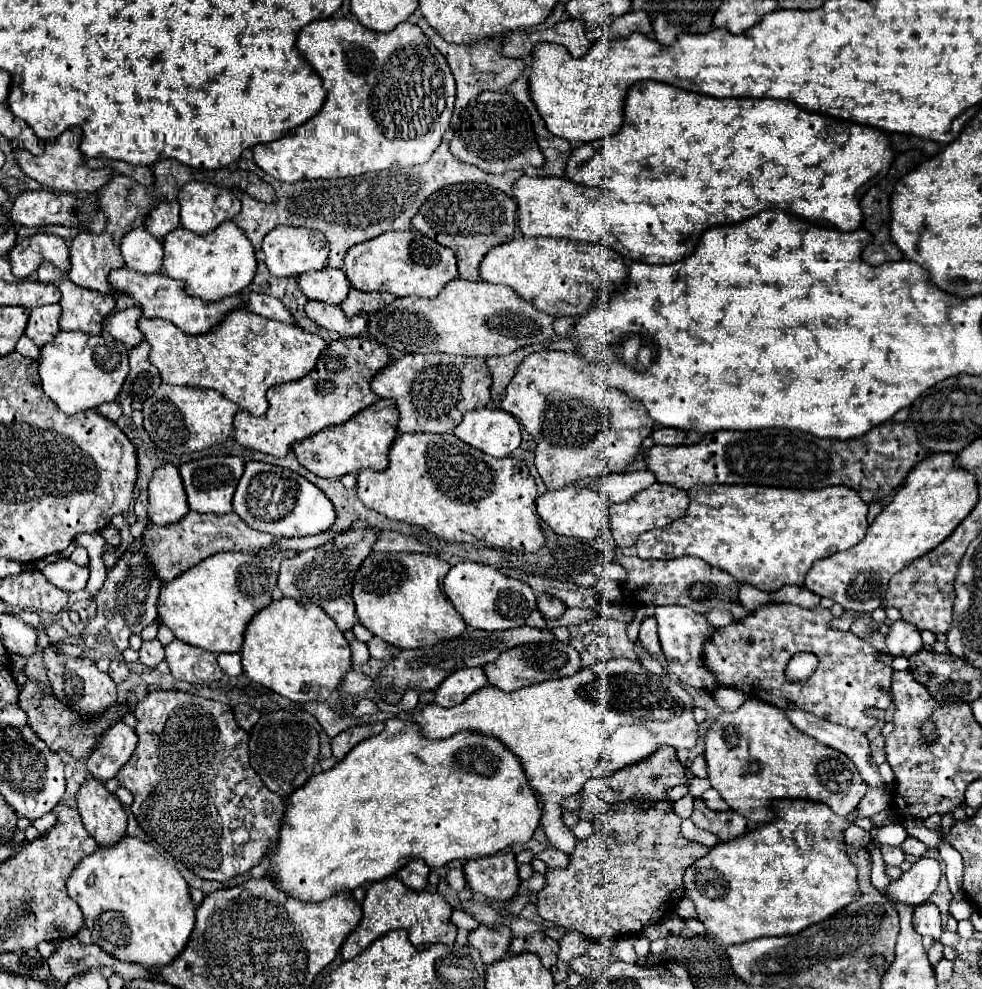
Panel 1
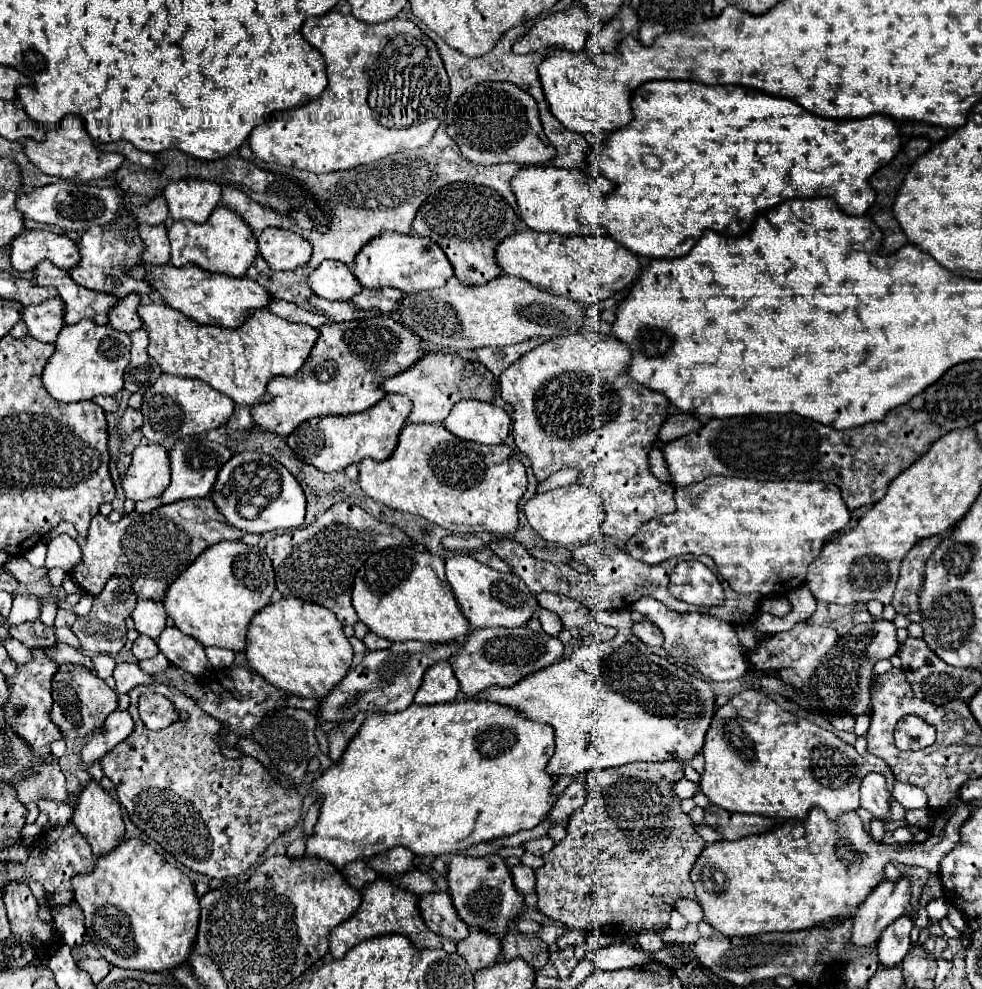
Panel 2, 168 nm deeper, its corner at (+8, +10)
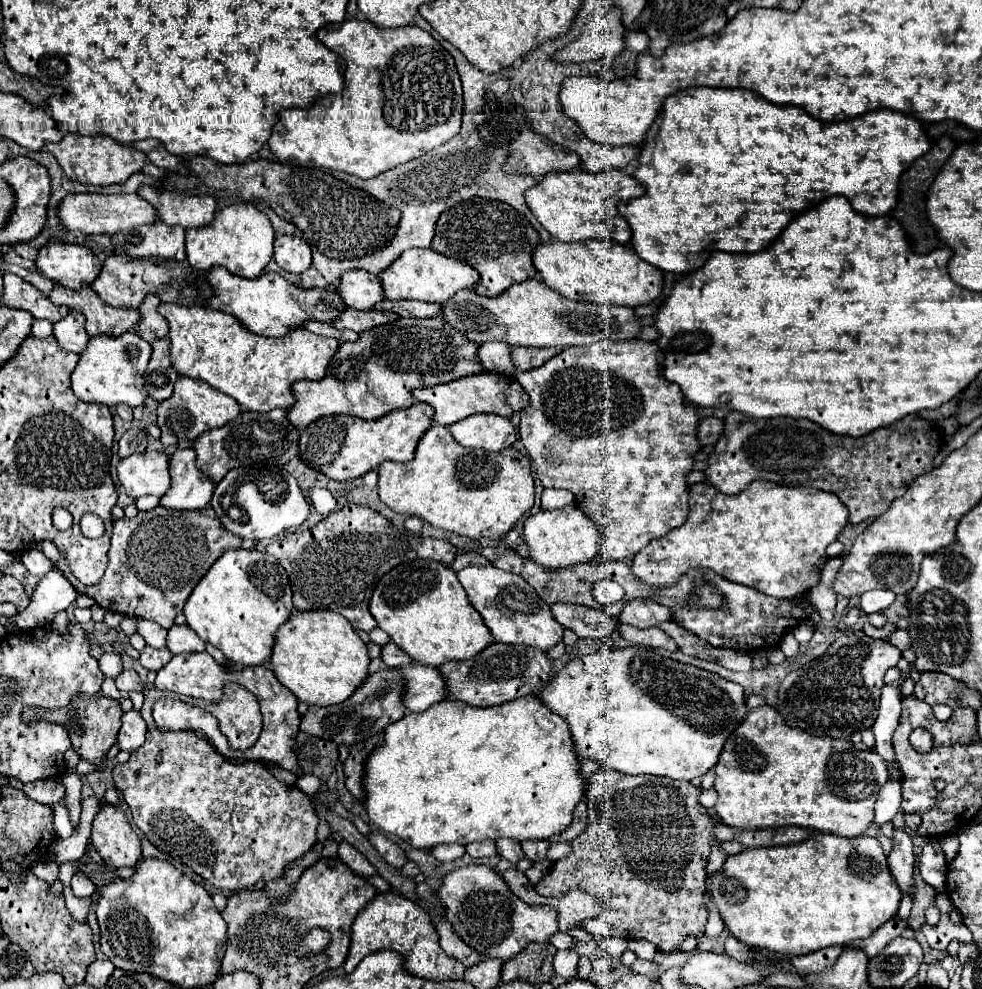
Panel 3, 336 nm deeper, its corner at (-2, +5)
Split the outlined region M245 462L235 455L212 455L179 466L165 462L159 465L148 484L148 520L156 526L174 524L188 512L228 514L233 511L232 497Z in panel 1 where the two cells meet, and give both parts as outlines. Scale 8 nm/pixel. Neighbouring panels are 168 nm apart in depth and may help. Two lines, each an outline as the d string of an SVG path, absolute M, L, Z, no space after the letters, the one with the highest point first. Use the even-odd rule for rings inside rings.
M212 455L182 463L178 467L191 511L214 514L228 514L233 511L232 497L245 467L242 458L235 455Z
M165 462L159 465L148 484L148 520L156 526L174 524L184 518L188 508L179 467Z

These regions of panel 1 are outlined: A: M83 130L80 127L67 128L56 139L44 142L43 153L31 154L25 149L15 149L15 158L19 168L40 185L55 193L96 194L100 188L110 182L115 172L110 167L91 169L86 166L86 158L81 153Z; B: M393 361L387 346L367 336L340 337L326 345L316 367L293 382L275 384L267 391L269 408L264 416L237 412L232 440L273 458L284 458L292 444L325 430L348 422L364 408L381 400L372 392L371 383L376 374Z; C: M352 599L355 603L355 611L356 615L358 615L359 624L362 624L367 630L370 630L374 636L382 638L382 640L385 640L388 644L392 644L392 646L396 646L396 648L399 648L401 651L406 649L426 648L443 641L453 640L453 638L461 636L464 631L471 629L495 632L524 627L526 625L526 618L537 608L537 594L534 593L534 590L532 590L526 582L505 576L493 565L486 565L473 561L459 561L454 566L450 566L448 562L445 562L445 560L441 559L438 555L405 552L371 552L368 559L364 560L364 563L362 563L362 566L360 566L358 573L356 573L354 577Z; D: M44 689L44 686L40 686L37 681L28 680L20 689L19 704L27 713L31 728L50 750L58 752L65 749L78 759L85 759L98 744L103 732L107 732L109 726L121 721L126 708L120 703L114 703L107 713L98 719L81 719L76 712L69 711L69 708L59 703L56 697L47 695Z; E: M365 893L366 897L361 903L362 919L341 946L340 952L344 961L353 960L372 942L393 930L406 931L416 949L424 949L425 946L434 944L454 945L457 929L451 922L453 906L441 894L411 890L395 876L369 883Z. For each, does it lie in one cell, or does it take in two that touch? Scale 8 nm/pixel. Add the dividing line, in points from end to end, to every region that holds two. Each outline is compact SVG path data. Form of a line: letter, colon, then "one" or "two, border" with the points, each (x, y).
A: one
B: one
C: two, border (451, 566), (443, 577), (442, 588), (468, 629)
D: one
E: one

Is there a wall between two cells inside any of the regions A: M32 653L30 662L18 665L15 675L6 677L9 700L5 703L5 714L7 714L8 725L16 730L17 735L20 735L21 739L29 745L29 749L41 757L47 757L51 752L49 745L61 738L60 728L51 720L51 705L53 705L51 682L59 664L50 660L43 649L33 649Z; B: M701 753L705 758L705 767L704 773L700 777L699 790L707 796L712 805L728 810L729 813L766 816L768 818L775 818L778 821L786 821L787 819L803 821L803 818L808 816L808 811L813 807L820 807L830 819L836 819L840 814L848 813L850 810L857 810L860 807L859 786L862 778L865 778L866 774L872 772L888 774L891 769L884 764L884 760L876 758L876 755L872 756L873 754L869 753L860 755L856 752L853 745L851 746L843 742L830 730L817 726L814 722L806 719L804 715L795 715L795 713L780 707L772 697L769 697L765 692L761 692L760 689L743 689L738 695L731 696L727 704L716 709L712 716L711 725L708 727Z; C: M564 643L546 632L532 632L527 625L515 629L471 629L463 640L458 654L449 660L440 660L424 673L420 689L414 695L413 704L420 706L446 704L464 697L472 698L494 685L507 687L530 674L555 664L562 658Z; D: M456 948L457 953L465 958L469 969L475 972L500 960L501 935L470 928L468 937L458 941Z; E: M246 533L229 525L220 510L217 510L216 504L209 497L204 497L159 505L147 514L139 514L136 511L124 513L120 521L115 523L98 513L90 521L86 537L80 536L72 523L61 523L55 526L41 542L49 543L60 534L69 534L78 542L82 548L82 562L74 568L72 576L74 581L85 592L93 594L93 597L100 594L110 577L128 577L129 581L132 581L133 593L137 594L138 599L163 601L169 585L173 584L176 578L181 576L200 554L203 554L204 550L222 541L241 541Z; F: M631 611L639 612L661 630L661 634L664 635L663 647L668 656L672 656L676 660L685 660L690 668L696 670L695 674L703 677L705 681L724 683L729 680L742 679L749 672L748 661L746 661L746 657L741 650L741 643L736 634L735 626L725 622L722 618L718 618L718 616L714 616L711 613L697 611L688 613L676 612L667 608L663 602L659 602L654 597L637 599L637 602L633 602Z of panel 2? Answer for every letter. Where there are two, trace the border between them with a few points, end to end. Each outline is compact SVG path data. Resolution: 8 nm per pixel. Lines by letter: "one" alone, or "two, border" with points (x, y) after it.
A: one
B: one
C: two, border (449, 660), (455, 678), (459, 683), (460, 696)
D: one
E: one
F: one

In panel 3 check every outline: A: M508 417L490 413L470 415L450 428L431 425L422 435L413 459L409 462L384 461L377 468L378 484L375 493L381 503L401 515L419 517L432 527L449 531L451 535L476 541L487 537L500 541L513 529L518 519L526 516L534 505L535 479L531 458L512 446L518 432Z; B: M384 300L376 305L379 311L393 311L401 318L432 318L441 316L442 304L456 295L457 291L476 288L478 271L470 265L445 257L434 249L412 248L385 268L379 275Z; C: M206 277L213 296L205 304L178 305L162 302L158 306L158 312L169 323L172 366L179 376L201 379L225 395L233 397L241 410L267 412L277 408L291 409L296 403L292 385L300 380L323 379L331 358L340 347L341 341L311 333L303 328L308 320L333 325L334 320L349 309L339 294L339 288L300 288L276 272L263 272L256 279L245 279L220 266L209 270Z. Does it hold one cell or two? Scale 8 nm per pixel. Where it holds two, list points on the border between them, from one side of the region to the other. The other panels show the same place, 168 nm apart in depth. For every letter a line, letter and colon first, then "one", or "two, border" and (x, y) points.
A: two, border (450, 428), (451, 434), (465, 446), (481, 448), (486, 451), (497, 451), (511, 446)
B: two, border (384, 298), (390, 300), (417, 299), (441, 304)
C: two, border (204, 304), (231, 314), (248, 330), (264, 336), (284, 336), (292, 328), (302, 327)

